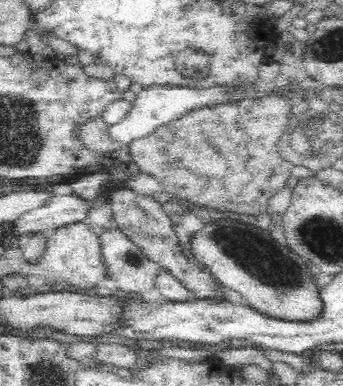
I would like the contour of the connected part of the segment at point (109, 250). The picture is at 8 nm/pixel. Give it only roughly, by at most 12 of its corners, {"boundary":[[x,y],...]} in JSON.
{"boundary":[[116,224],[99,240],[107,277],[122,294],[155,287],[162,267]]}

